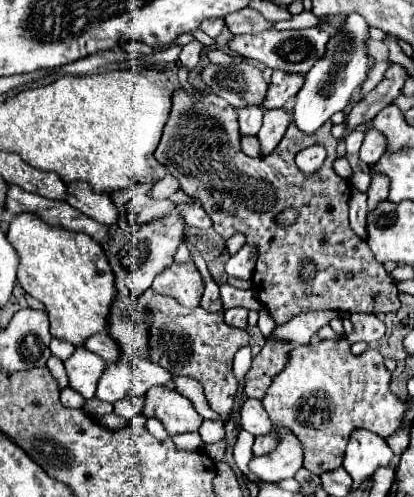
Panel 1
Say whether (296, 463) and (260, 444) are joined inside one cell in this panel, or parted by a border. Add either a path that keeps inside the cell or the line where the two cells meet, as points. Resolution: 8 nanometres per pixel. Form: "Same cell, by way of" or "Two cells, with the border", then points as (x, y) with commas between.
Two cells, with the border (254, 456), (267, 455), (276, 450), (280, 440), (279, 434), (275, 431)

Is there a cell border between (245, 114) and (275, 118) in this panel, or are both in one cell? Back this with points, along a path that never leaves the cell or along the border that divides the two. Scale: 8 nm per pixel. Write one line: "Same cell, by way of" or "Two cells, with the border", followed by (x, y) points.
Two cells, with the border (257, 135), (258, 131), (260, 131), (261, 126), (263, 125), (264, 115), (266, 114), (267, 110)

